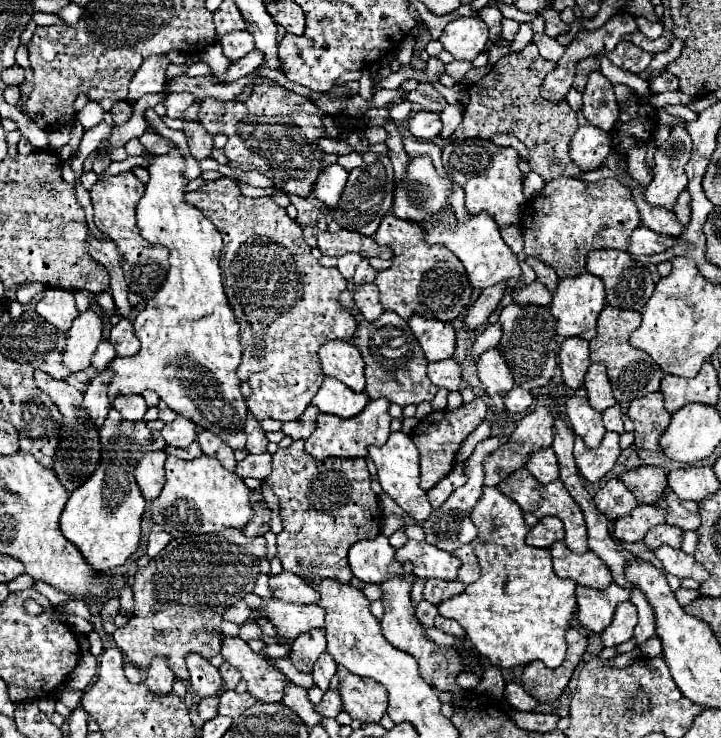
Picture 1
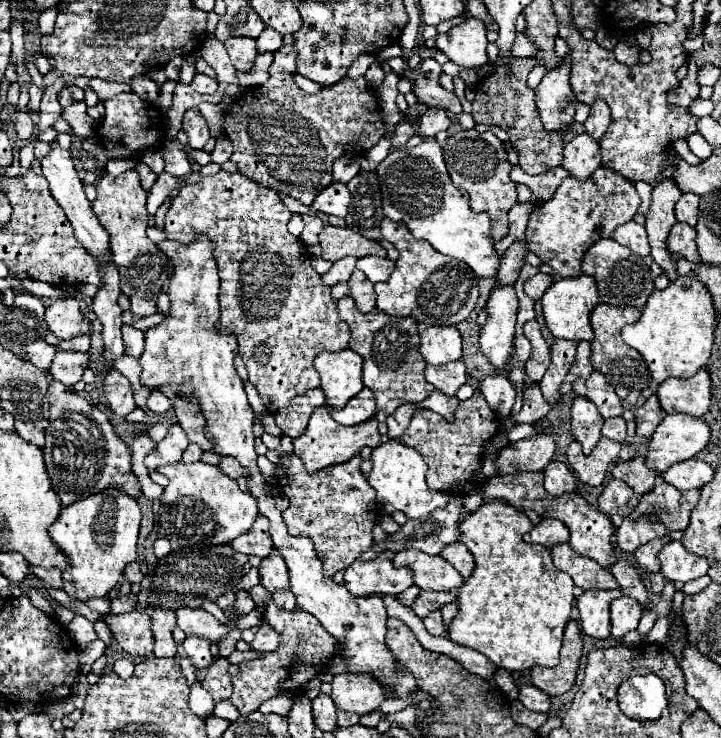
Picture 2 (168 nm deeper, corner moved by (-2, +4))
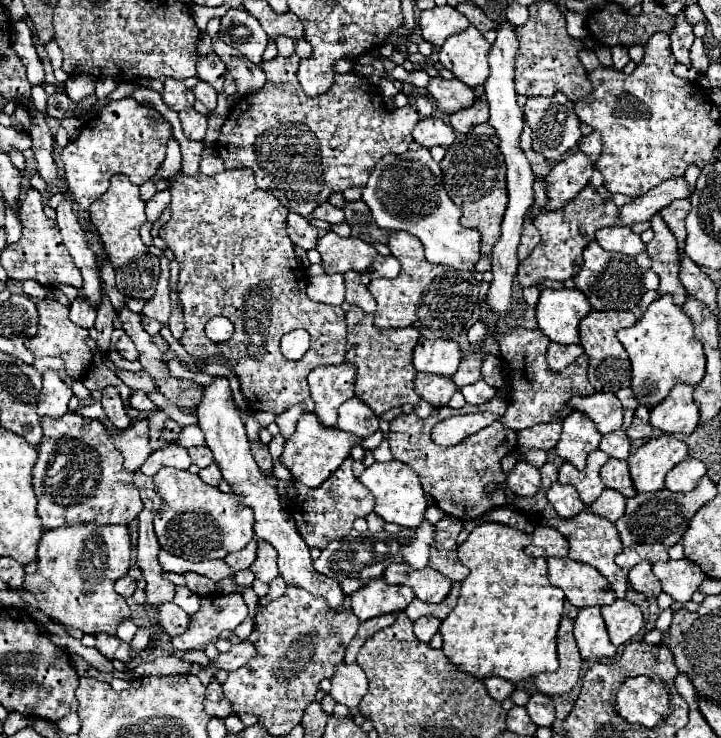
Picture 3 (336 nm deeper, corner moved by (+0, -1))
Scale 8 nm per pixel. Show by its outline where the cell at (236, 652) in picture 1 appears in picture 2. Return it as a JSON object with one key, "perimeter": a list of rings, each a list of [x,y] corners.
{"perimeter":[[[181,607],[177,611],[177,625],[187,633],[187,635],[197,635],[209,639],[213,645],[219,647],[219,641],[229,633],[229,627],[219,623],[211,613],[203,609],[189,609]]]}

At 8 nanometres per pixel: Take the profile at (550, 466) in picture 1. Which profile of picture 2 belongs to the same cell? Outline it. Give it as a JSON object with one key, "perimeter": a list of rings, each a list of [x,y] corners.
{"perimeter":[[[551,461],[543,473],[545,473],[545,489],[551,495],[559,497],[563,493],[575,491],[575,475],[571,473],[571,469],[565,463]]]}

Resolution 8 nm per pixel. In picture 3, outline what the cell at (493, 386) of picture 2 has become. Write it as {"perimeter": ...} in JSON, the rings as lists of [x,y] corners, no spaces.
{"perimeter":[[[479,380],[479,382],[475,382],[475,384],[463,386],[463,388],[461,388],[461,394],[465,396],[465,400],[467,400],[469,404],[481,404],[481,402],[487,402],[487,400],[491,400],[491,398],[495,396],[495,388],[489,386],[487,382]]]}

